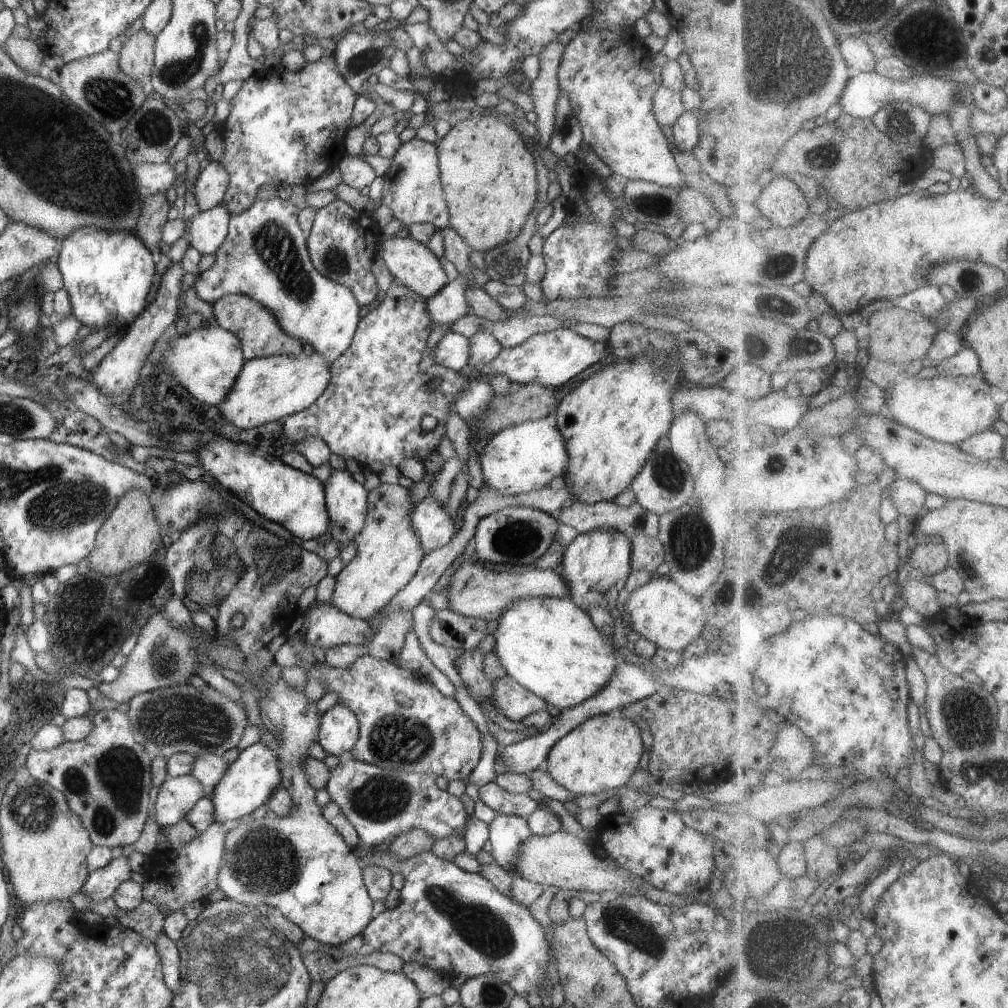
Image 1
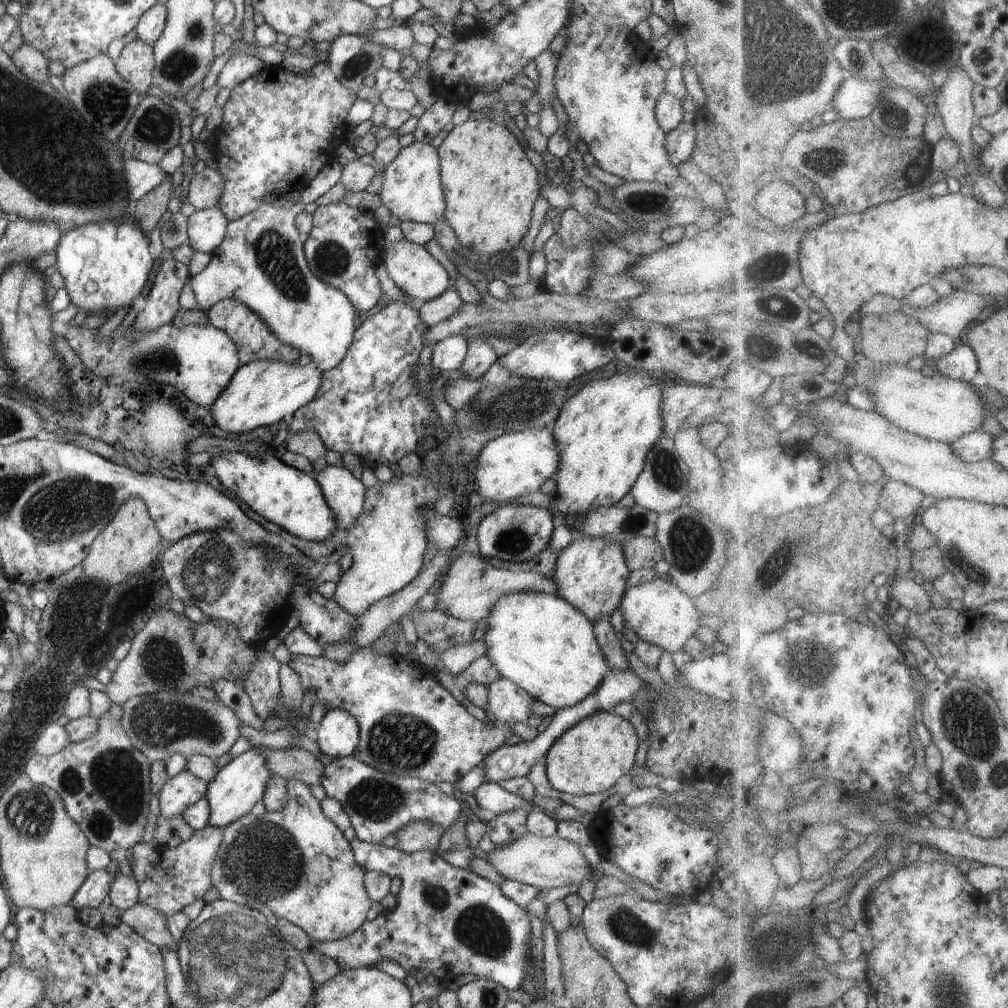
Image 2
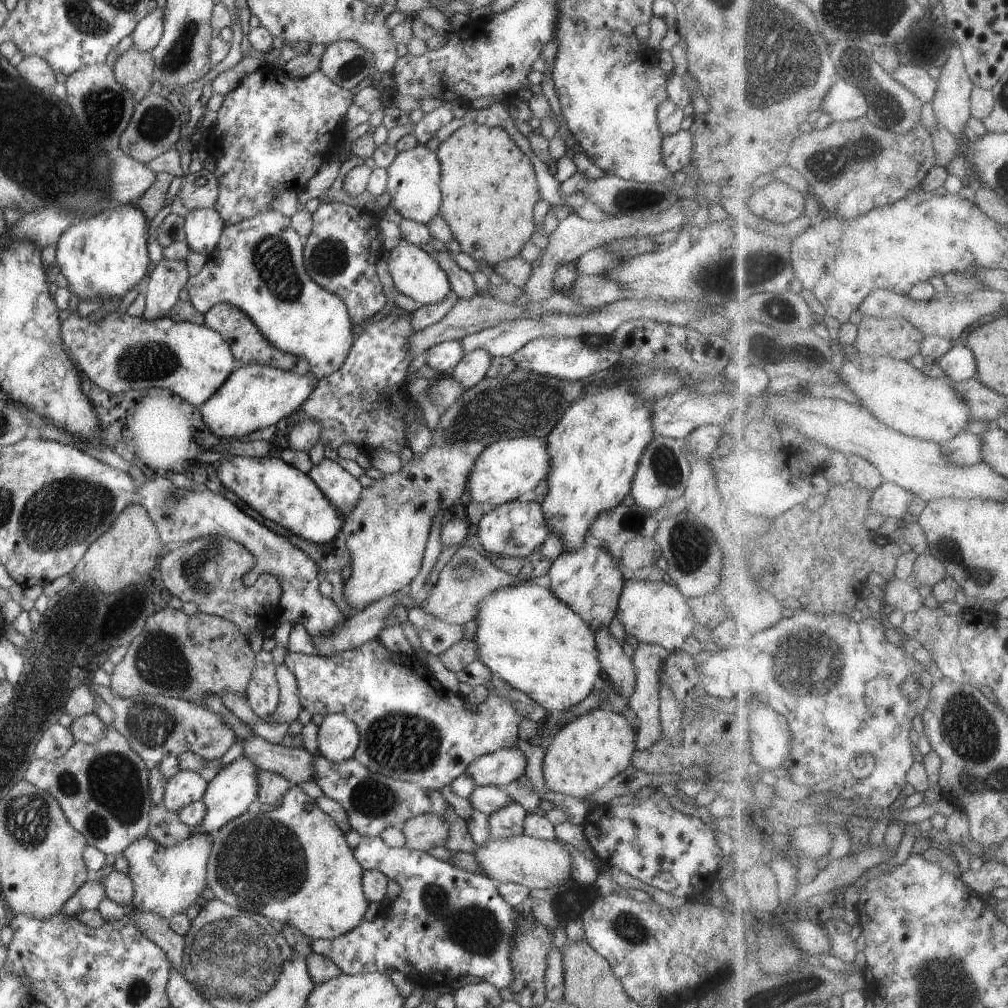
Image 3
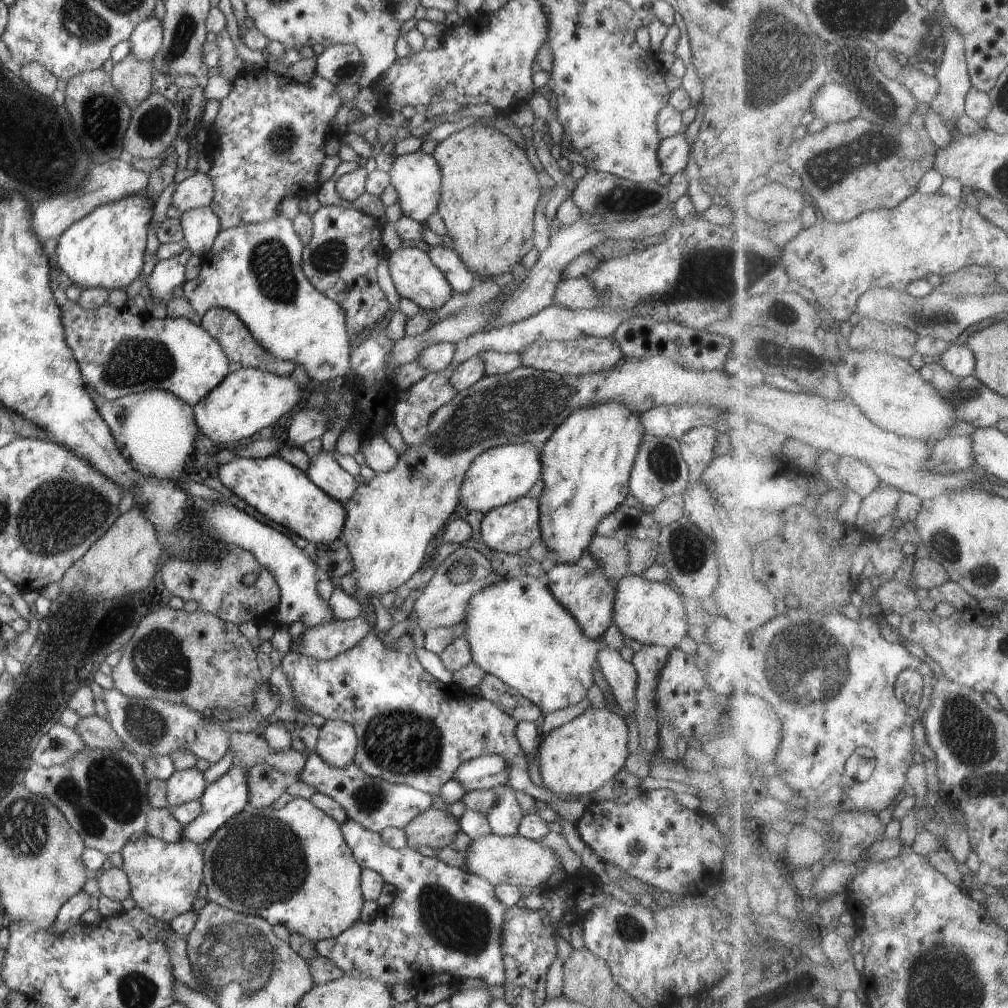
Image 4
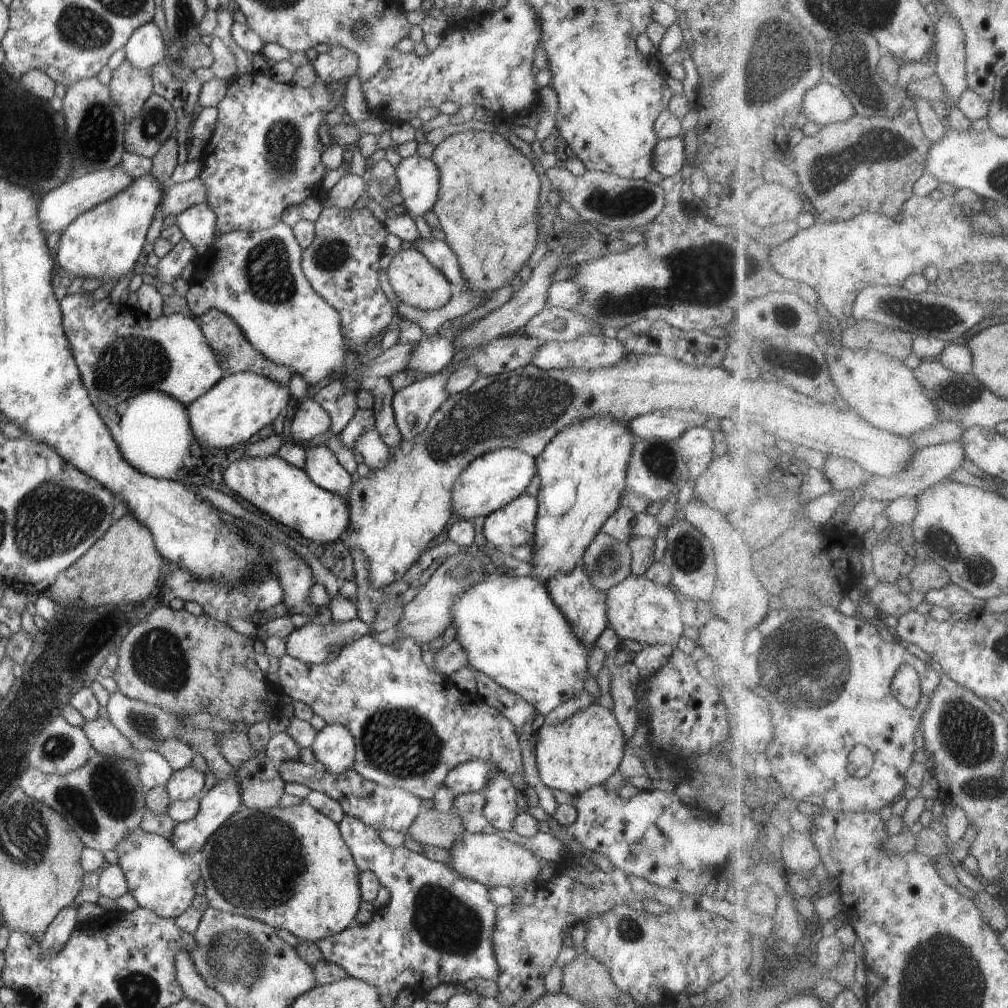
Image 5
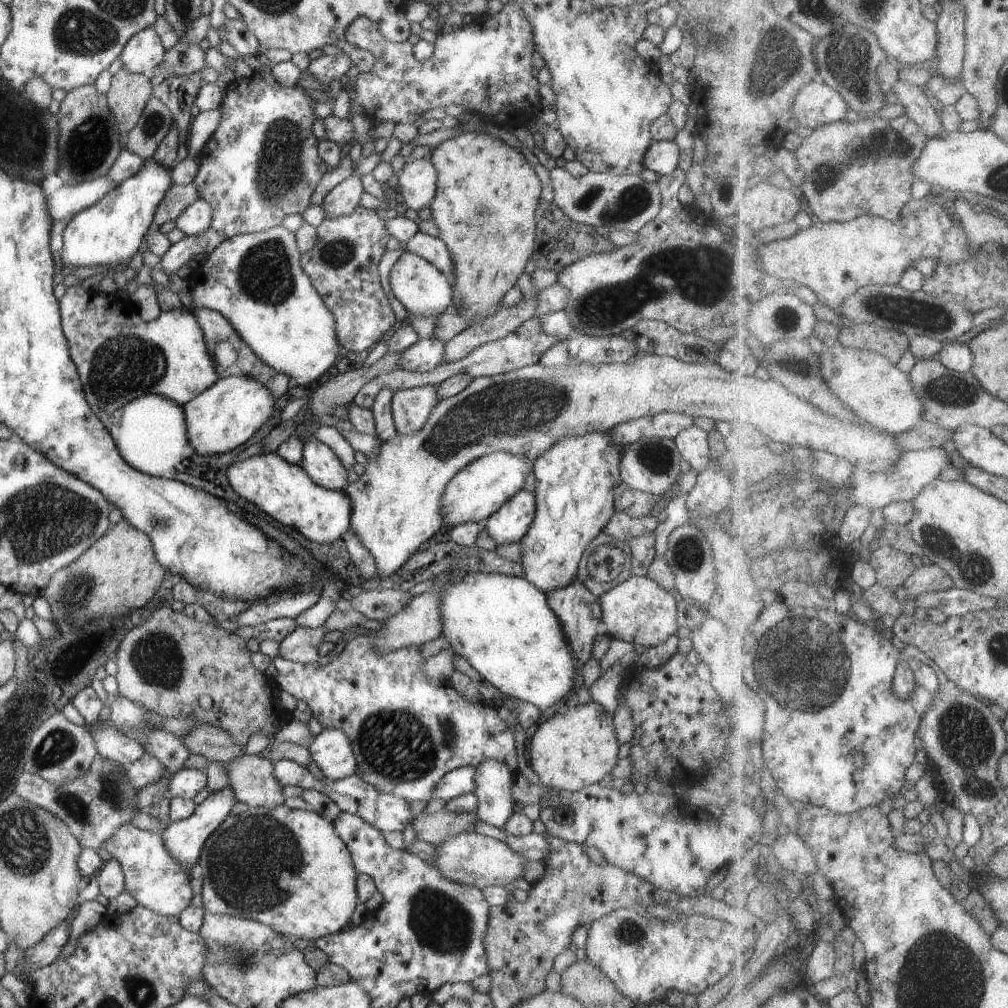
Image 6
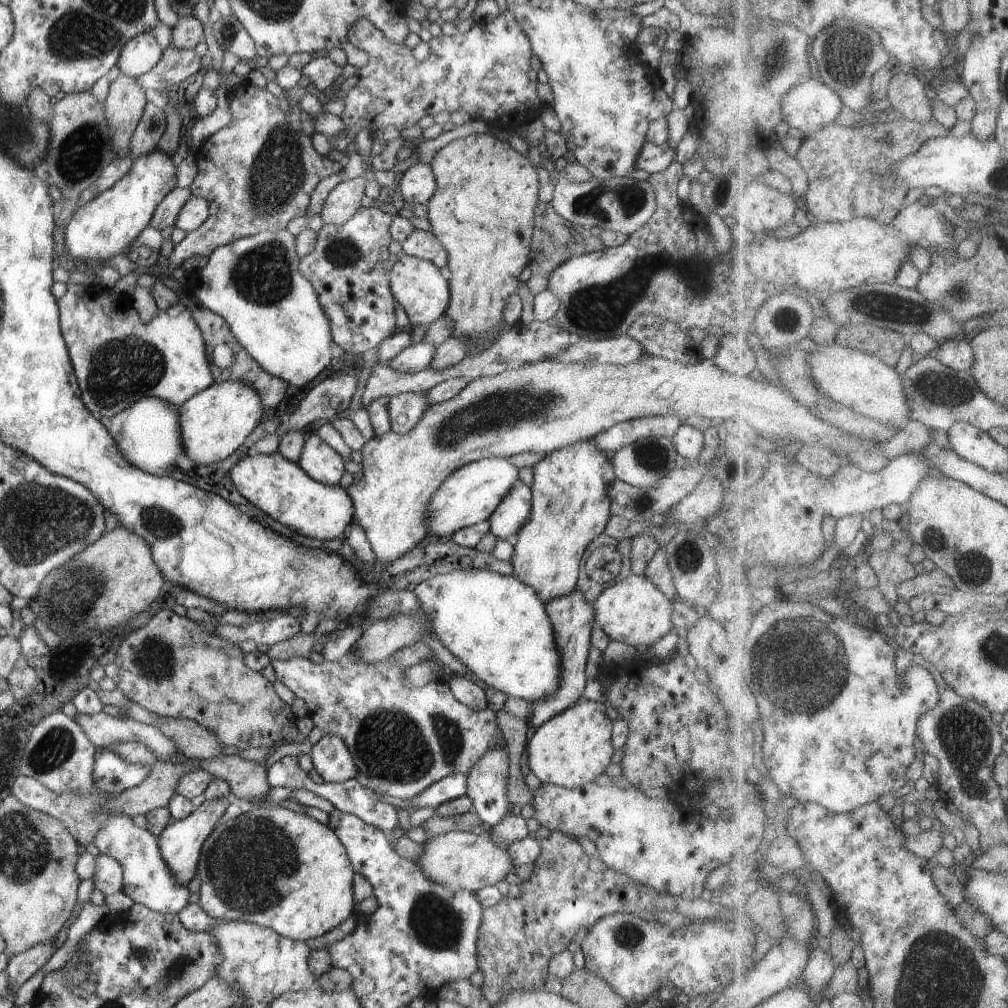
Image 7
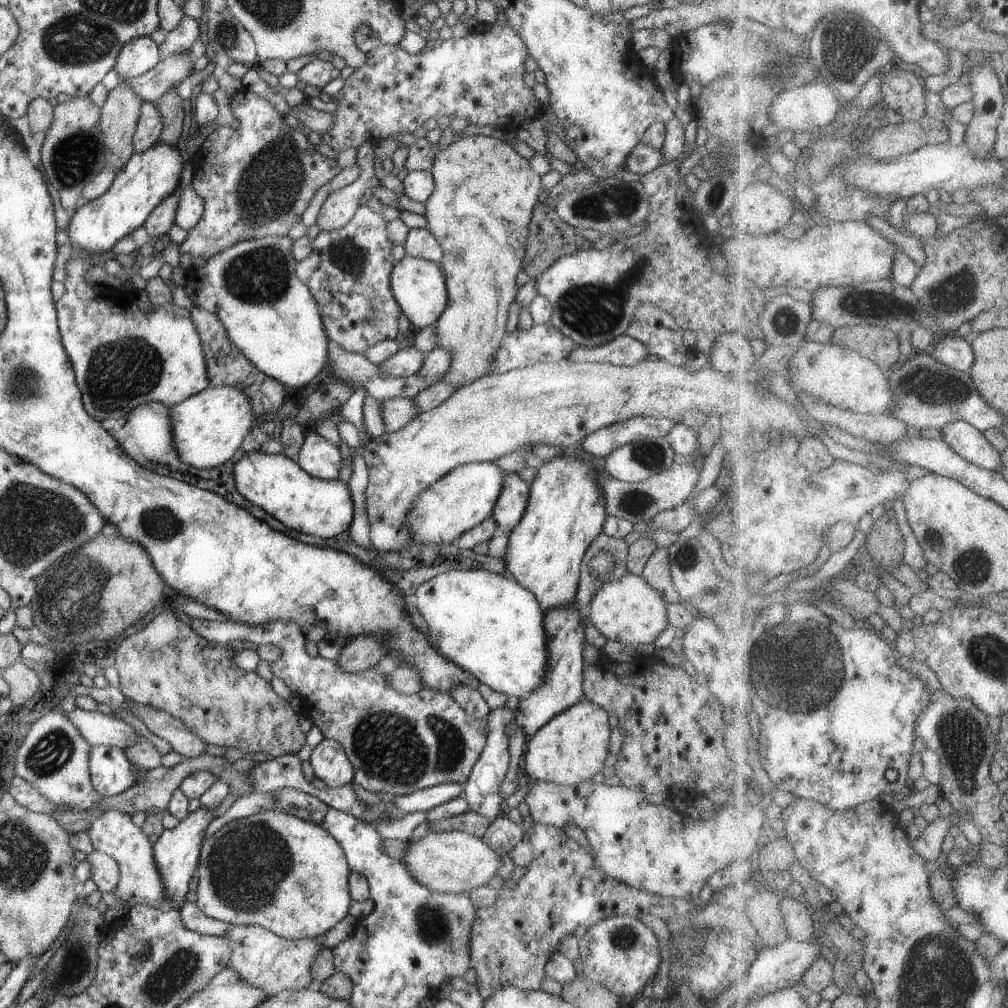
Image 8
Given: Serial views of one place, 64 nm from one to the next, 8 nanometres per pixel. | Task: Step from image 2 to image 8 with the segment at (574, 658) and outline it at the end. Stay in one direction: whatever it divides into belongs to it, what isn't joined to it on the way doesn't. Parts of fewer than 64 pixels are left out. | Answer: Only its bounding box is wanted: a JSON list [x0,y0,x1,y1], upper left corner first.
[407,569,548,699]

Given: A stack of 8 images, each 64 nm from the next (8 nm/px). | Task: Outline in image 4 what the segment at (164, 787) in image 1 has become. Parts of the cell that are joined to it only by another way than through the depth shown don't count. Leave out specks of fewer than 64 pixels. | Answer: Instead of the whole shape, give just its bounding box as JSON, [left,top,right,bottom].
[165,767,208,807]

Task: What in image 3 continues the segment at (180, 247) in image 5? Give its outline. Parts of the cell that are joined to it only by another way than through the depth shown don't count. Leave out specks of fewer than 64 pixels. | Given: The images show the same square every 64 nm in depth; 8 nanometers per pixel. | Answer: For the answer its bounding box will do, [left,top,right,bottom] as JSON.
[142,258,188,320]

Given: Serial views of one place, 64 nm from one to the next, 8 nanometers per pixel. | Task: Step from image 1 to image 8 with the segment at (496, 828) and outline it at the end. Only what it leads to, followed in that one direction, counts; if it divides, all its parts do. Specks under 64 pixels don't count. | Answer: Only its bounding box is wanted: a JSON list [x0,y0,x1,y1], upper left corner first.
[462,705,514,822]

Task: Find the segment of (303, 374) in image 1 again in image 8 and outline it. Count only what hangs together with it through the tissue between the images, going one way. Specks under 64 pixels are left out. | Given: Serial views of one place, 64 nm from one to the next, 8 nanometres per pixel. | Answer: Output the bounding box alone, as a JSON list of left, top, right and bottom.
[170,385,255,468]

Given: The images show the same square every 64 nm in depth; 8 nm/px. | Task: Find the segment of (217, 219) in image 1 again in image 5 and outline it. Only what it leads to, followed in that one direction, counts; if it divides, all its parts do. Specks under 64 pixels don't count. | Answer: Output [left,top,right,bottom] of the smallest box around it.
[176,203,216,256]

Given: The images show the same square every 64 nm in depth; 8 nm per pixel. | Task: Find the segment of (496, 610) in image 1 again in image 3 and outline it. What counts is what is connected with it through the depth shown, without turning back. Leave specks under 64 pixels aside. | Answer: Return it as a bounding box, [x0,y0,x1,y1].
[420,542,524,624]

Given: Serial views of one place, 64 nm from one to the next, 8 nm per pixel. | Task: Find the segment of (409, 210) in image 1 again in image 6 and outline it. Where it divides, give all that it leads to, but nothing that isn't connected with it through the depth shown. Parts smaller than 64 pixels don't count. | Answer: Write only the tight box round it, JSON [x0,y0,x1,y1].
[391,158,437,213]

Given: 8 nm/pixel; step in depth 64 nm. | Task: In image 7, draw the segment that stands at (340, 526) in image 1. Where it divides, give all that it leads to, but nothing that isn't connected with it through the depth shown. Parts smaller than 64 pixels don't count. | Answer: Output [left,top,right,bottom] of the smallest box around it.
[297,431,346,486]

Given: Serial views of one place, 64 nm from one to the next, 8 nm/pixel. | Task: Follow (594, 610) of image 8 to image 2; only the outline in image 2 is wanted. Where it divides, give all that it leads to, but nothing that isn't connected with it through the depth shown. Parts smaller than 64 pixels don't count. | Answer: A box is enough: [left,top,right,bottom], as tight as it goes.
[619,575,704,652]

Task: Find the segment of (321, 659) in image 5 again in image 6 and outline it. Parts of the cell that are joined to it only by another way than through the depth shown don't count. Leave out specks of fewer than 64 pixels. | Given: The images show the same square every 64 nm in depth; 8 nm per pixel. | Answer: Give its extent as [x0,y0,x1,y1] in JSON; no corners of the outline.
[279,627,324,664]

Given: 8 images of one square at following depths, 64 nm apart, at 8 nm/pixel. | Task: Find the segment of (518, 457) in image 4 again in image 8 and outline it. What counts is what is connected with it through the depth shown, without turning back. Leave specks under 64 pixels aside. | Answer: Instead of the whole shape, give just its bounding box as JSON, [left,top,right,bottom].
[408,461,508,546]

